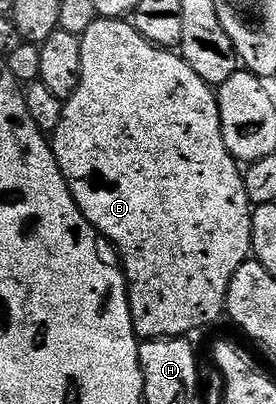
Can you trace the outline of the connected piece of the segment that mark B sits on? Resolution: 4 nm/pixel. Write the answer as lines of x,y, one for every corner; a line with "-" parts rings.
97,17
94,25
90,25
90,29
86,29
86,33
80,36
80,44
82,77
78,81
78,89
64,103
62,121
58,121
58,129
51,132
52,152
62,169
62,177
68,183
78,209
88,218
90,225
111,244
124,268
124,277
128,281
132,324
137,336
144,341
187,336
187,331
196,331
199,327
214,322
219,315
225,314
230,281
234,273
238,273
240,266
249,262
252,255
254,207
248,201
241,168
226,149
226,141
222,141
217,92
209,83
202,81
202,77
194,73
194,69
190,69
183,55
166,47
154,46
150,41
146,41
146,37
142,37
142,33
138,33
138,29
132,27
131,22
124,19

